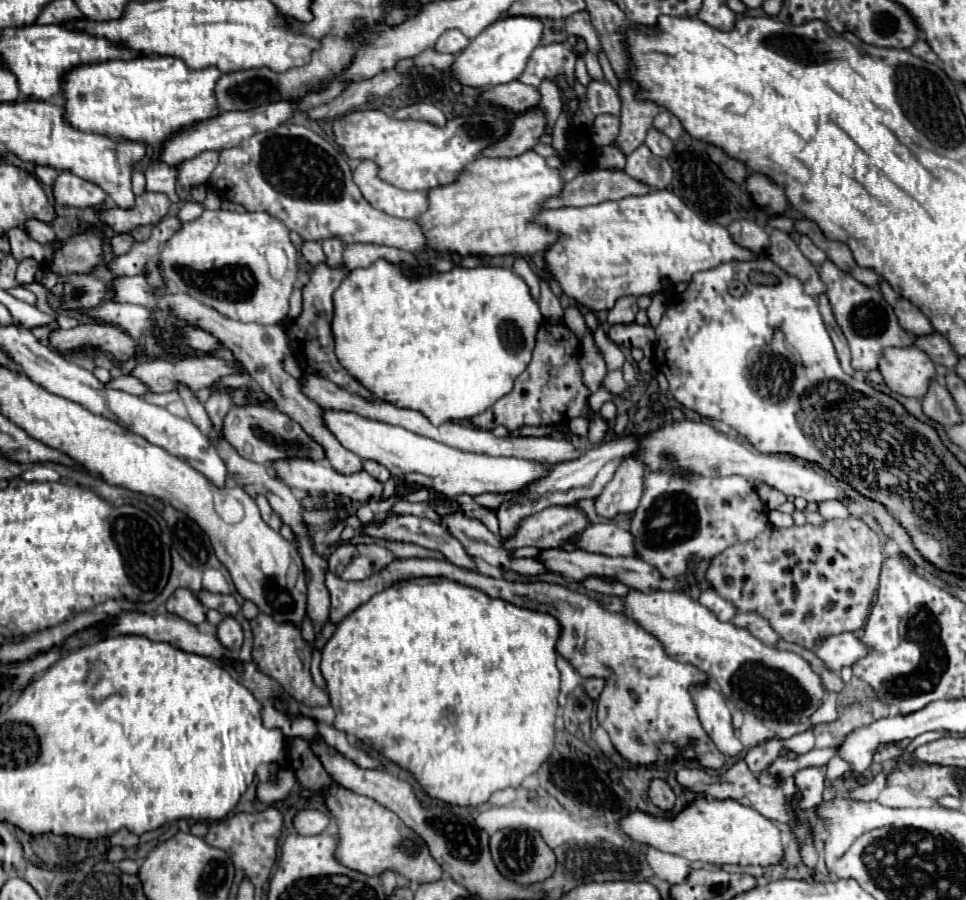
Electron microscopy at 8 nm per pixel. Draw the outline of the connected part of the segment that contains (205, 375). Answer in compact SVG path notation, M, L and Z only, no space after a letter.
M211 356L183 360L149 360L137 364L131 370L131 376L139 378L155 394L171 392L177 388L177 384L185 384L191 390L207 388L217 378L227 374L235 374L235 370L223 360Z

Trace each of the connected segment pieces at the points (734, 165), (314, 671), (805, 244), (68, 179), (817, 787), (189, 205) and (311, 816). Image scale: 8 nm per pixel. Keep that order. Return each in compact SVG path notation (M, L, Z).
M707 146L707 154L709 154L709 158L721 168L721 172L727 176L727 178L731 178L733 182L737 182L737 184L743 184L743 180L747 178L747 168L745 168L745 164L741 162L741 160L735 160L735 158L731 158L731 156L727 156L721 148L717 148L717 146Z
M313 652L313 662L311 662L311 674L316 685L325 687L325 681L320 671L321 652Z
M801 236L801 240L799 240L799 250L801 250L815 266L821 266L821 264L827 260L825 252L823 252L821 248L817 248L807 236Z
M71 172L59 174L59 178L55 180L55 186L53 186L53 194L59 204L75 206L75 208L99 206L107 198L107 194L97 184L91 184Z
M803 768L793 776L793 780L795 780L795 786L801 794L801 798L799 798L801 810L815 808L823 800L823 790L825 790L823 768Z
M185 202L183 208L179 210L177 218L179 218L181 222L189 222L189 220L199 218L201 212L203 212L203 206L201 206L201 204L197 204L197 202Z
M299 810L293 816L293 826L303 836L321 834L329 824L329 816L321 810Z

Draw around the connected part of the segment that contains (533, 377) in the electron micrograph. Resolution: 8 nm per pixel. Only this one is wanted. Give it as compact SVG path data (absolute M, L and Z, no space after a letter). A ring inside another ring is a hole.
M543 320L537 332L537 346L533 350L533 360L523 374L515 380L515 388L499 398L485 412L469 418L473 426L483 430L493 430L495 426L505 426L509 432L523 426L557 426L569 422L575 416L589 418L589 442L599 444L609 432L609 422L589 408L589 388L583 384L579 368L579 338L565 324L551 324Z

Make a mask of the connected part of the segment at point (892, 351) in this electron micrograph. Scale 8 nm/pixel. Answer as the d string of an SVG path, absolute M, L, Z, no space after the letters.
M915 346L885 348L879 358L879 372L891 392L921 398L927 392L927 382L935 376L935 366Z

